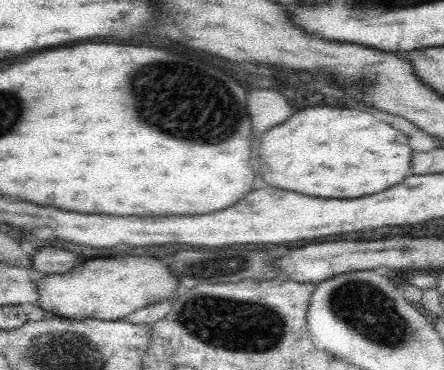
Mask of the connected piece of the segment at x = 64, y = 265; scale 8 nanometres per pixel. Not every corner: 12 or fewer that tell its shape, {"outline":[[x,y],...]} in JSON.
{"outline":[[55,246],[39,247],[32,269],[45,274],[71,271],[78,255]]}

